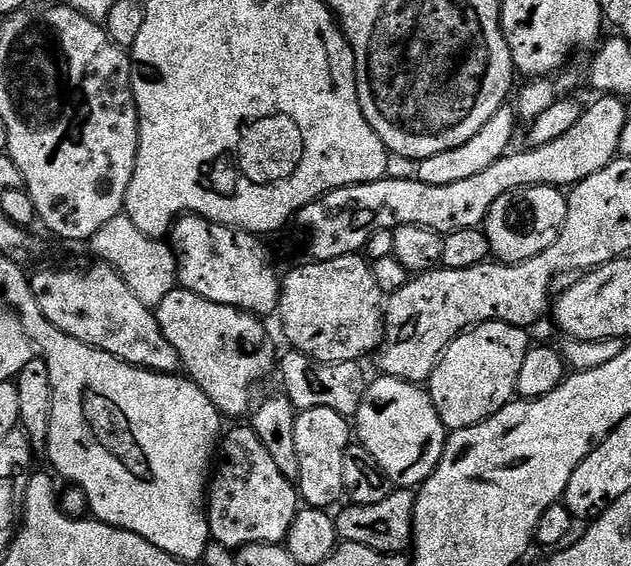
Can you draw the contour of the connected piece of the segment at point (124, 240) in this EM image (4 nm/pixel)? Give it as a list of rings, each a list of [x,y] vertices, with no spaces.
[[[125,214],[105,222],[105,226],[101,226],[101,230],[91,236],[89,247],[95,255],[92,257],[117,269],[125,286],[129,286],[129,290],[137,294],[146,308],[158,308],[165,294],[169,294],[177,286],[177,265],[170,243],[141,234],[141,230],[137,230],[137,226],[133,226],[133,222]]]

